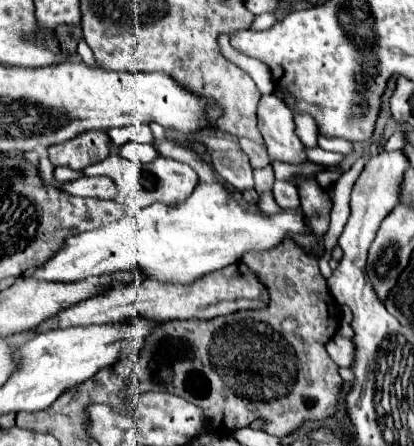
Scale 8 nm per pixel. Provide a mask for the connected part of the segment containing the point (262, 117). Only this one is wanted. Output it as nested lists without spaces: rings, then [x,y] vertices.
[[[261,96],[257,118],[271,160],[283,160],[289,164],[311,162],[305,144],[295,134],[293,114],[281,98]]]

